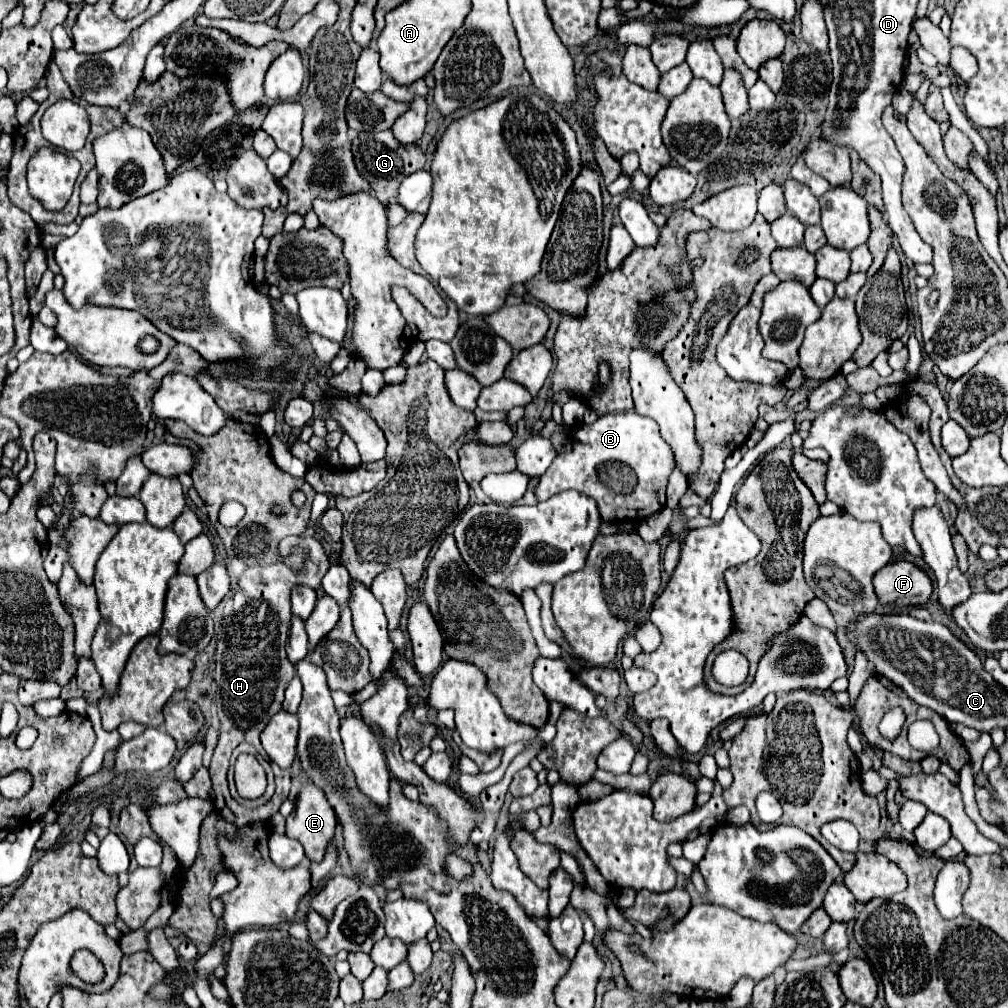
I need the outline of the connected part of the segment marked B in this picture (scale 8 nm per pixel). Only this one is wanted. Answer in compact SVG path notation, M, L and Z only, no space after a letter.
M635 410L621 414L603 414L591 426L579 424L571 432L569 444L571 450L557 454L549 470L539 478L539 484L535 488L535 496L539 500L547 500L563 490L577 490L597 502L603 520L617 518L633 522L641 522L665 506L665 488L669 482L669 474L675 468L675 462L671 462L671 448L667 448L667 442L659 436L659 426L655 424L655 420L639 416Z

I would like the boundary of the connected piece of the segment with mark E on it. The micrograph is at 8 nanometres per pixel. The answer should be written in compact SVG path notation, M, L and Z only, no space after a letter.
M311 782L297 796L291 816L287 816L287 836L299 840L311 862L321 862L335 836L337 818L327 798Z

